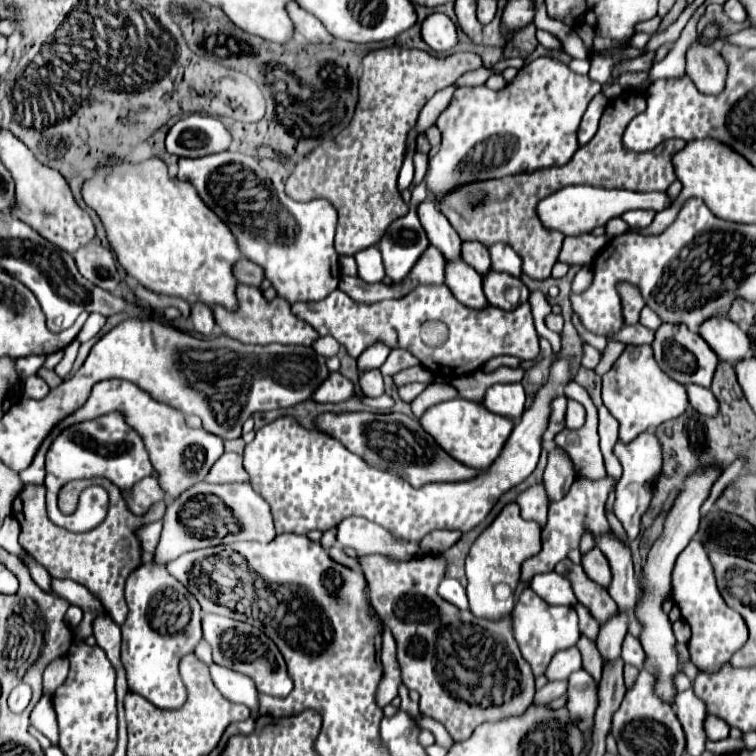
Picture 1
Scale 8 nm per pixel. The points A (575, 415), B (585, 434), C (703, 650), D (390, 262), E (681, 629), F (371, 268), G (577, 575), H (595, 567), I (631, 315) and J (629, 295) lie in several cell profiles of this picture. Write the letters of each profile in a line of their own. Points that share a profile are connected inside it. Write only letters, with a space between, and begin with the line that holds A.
A
B
C
D
E
F
G
H
I J

